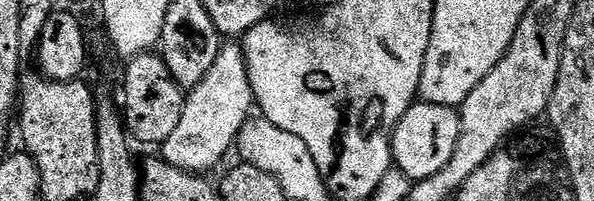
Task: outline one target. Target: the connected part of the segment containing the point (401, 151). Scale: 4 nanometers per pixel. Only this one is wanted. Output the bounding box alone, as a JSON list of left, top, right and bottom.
[392,102,459,181]

